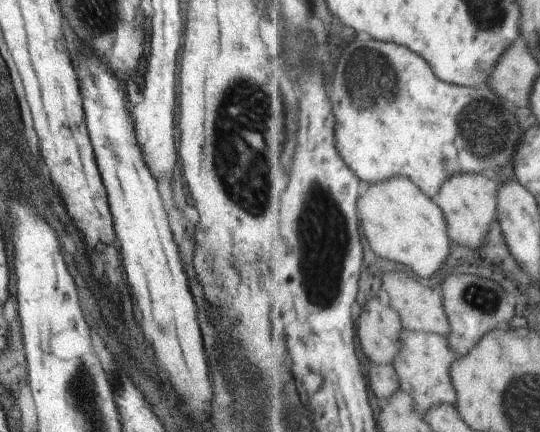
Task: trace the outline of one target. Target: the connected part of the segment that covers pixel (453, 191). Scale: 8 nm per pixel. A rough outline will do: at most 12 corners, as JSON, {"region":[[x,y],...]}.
{"region":[[450,176],[432,198],[451,240],[479,248],[498,220],[500,181]]}

